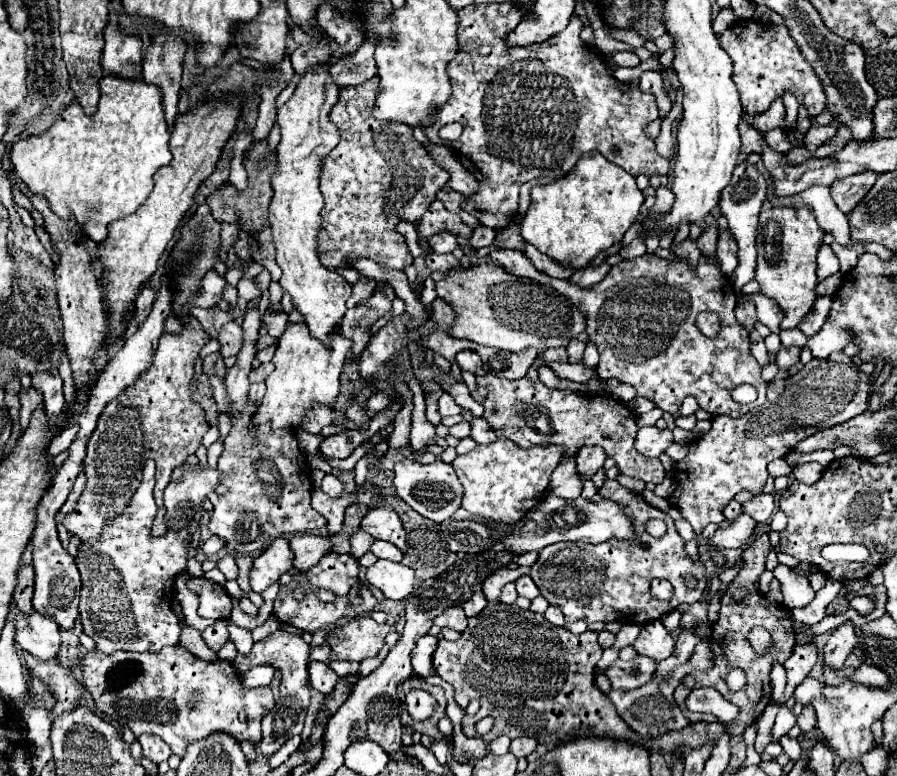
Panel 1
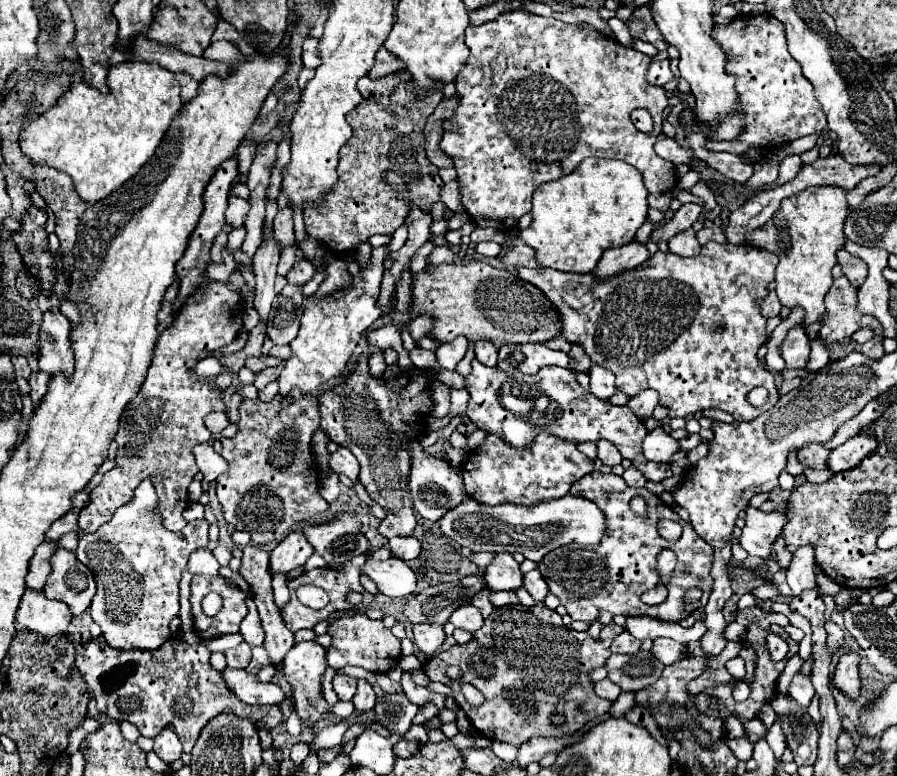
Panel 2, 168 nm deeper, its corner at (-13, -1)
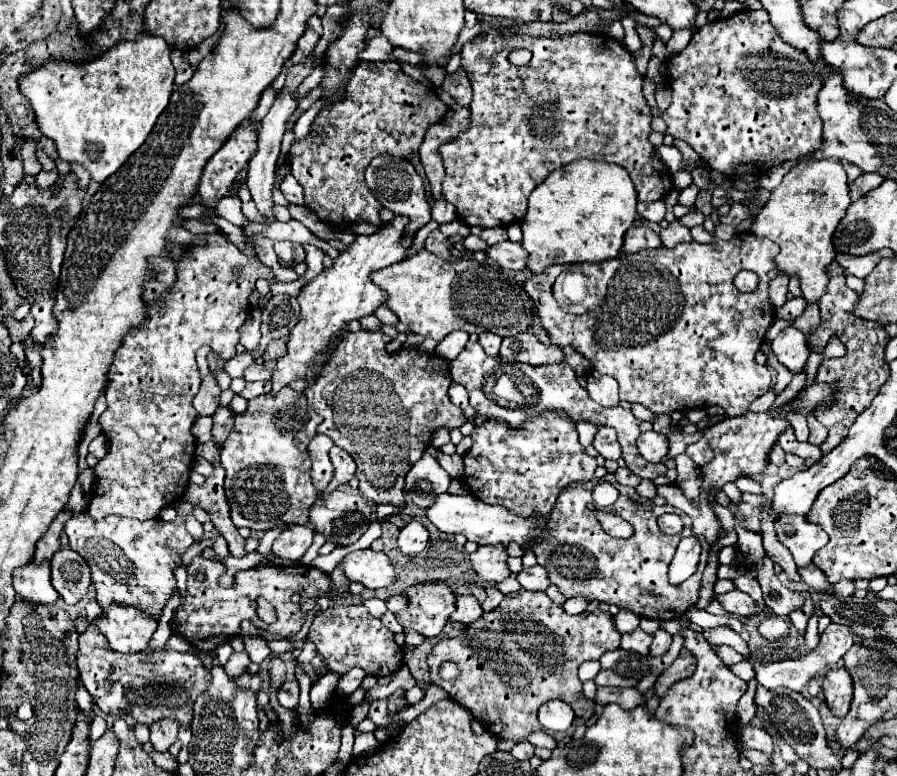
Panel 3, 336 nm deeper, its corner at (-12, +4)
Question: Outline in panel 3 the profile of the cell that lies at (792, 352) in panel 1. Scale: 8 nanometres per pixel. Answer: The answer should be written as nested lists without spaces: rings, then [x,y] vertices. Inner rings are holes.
[[[794,326],[784,328],[774,338],[772,350],[774,350],[778,362],[782,366],[786,366],[792,374],[802,372],[804,366],[806,366],[806,360],[810,356],[810,348],[806,344],[806,336],[798,328],[794,328]]]

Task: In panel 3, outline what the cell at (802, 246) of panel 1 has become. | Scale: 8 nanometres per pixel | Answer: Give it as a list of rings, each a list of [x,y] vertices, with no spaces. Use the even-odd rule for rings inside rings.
[[[806,158],[798,162],[782,180],[778,188],[770,192],[770,198],[766,206],[760,210],[760,214],[754,218],[754,224],[750,226],[750,232],[756,236],[766,236],[774,240],[780,246],[780,254],[776,256],[776,266],[784,270],[788,276],[798,276],[800,278],[800,288],[802,296],[808,302],[818,302],[820,296],[826,292],[828,276],[826,276],[826,266],[834,260],[836,250],[832,246],[832,234],[838,226],[838,222],[844,218],[844,212],[850,204],[850,194],[848,194],[848,180],[846,172],[840,164],[840,160],[834,158],[824,158],[824,160],[814,160]]]

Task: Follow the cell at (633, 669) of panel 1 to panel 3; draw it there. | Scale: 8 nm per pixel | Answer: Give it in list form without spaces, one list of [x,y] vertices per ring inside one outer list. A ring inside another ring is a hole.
[[[622,648],[606,652],[600,658],[600,674],[594,678],[598,686],[636,686],[648,672],[648,658],[626,652]]]

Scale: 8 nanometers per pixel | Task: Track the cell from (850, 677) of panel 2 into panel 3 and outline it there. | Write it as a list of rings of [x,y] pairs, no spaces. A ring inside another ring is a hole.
[[[832,668],[822,680],[822,694],[830,712],[844,718],[852,702],[852,678],[846,668]]]

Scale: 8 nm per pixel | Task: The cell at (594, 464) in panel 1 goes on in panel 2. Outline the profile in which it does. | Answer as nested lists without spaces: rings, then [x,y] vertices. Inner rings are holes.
[[[597,441],[597,451],[599,451],[599,459],[603,461],[603,465],[609,465],[609,467],[613,467],[613,465],[619,465],[621,463],[621,453],[619,453],[619,449],[617,447],[613,447],[609,441]]]

